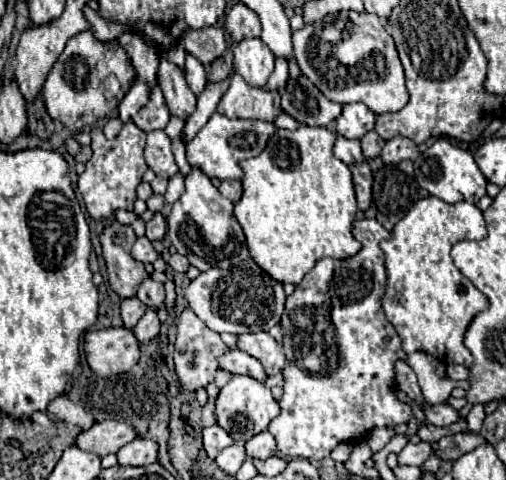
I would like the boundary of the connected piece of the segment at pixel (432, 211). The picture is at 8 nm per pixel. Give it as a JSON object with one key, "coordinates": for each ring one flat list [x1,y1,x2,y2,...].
{"coordinates":[[435,196,419,200,409,214,399,220,393,228,393,236,381,242,381,250,385,252,385,266,387,266,387,288,383,296,383,312,387,320,393,324,397,334,401,336,405,354,409,352,427,352,441,360,443,364,473,364,473,354,463,344,463,336,471,324,471,320,489,306,485,294,481,294,469,278,465,278,455,264,451,262,451,246,459,240,483,240,487,236,487,226,483,220,483,212,477,210,475,204,457,202,447,204]]}

